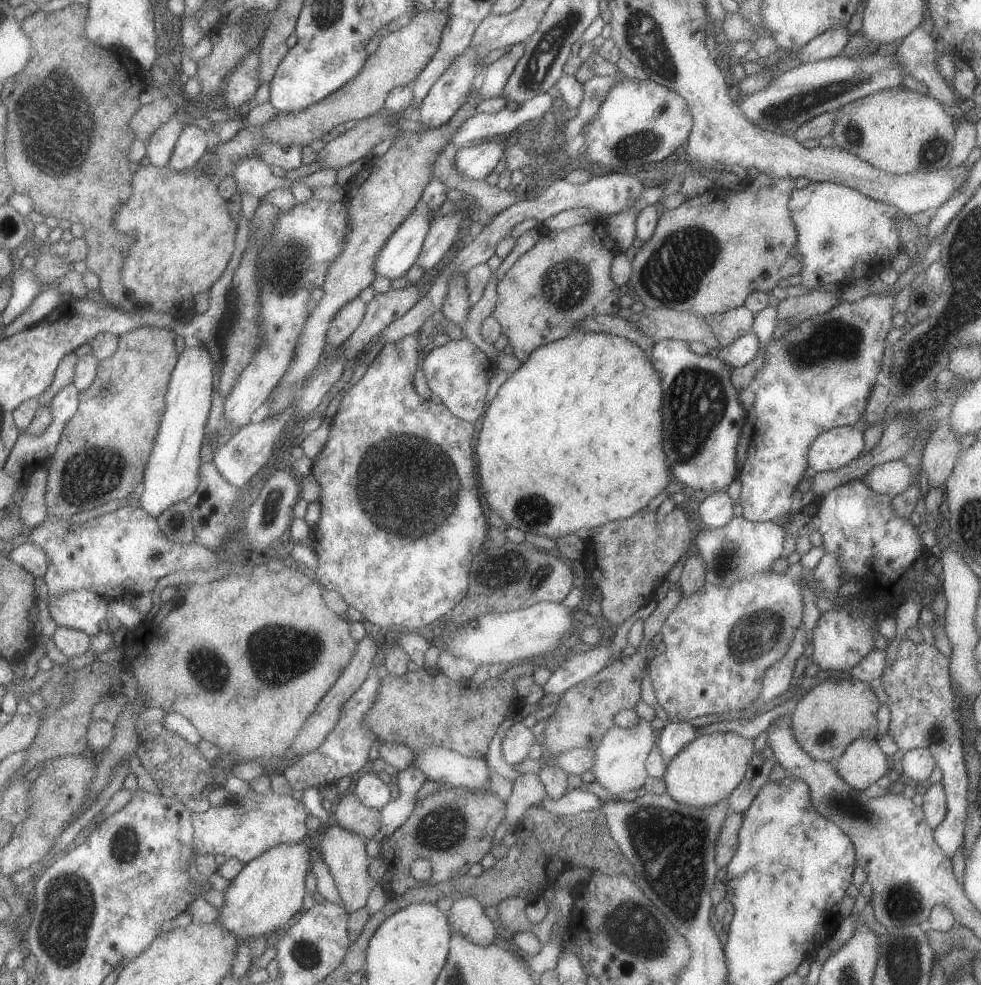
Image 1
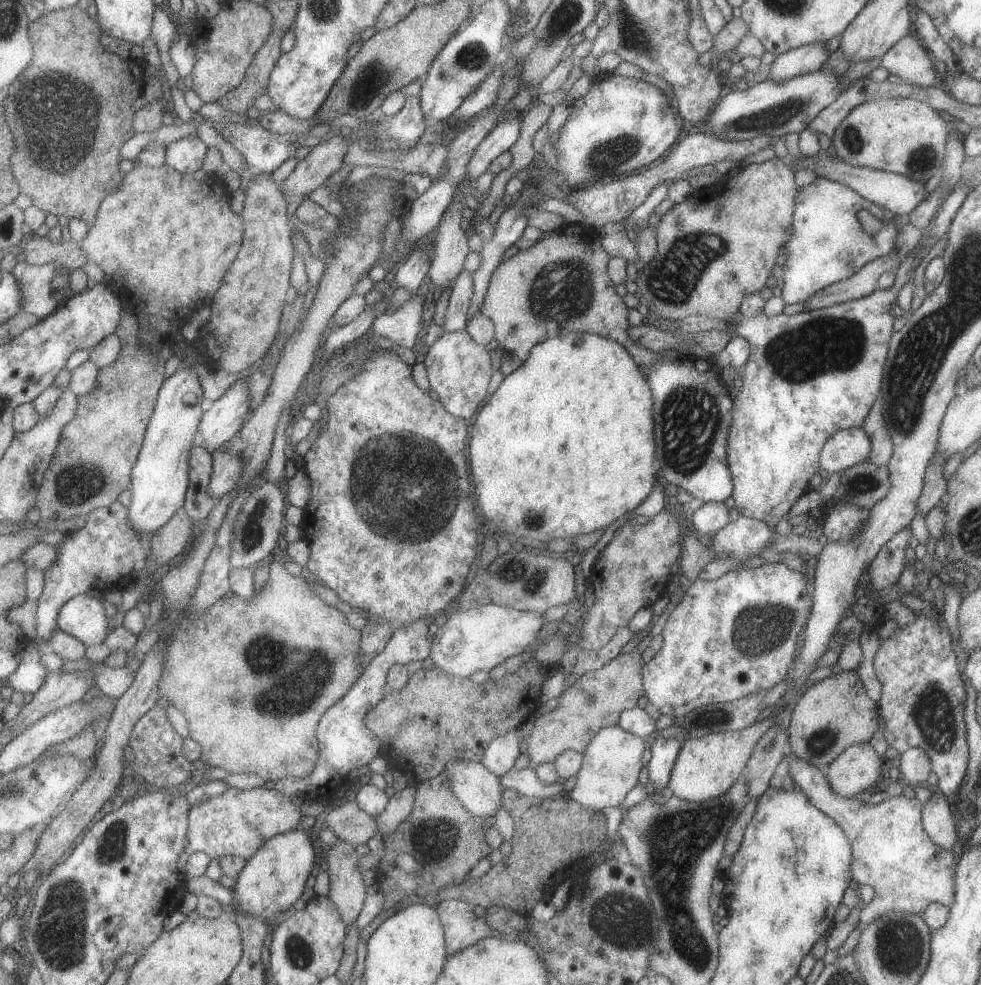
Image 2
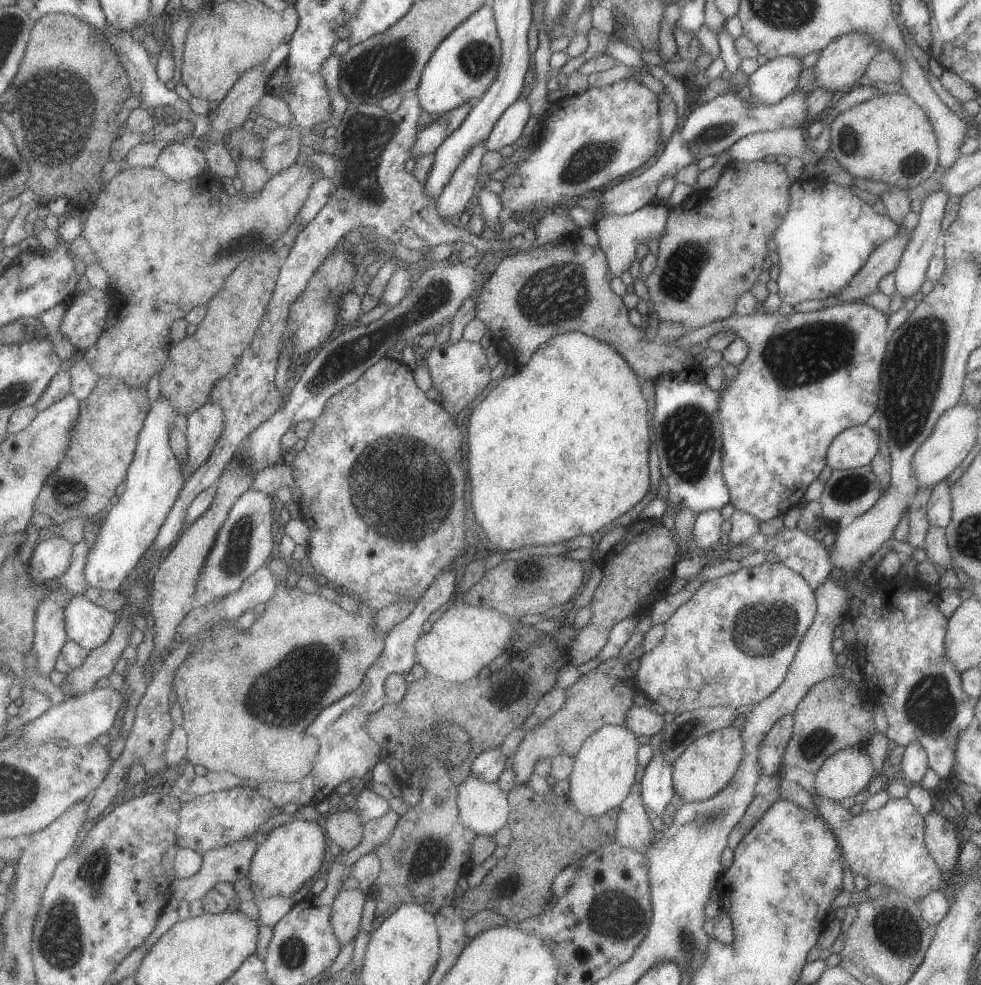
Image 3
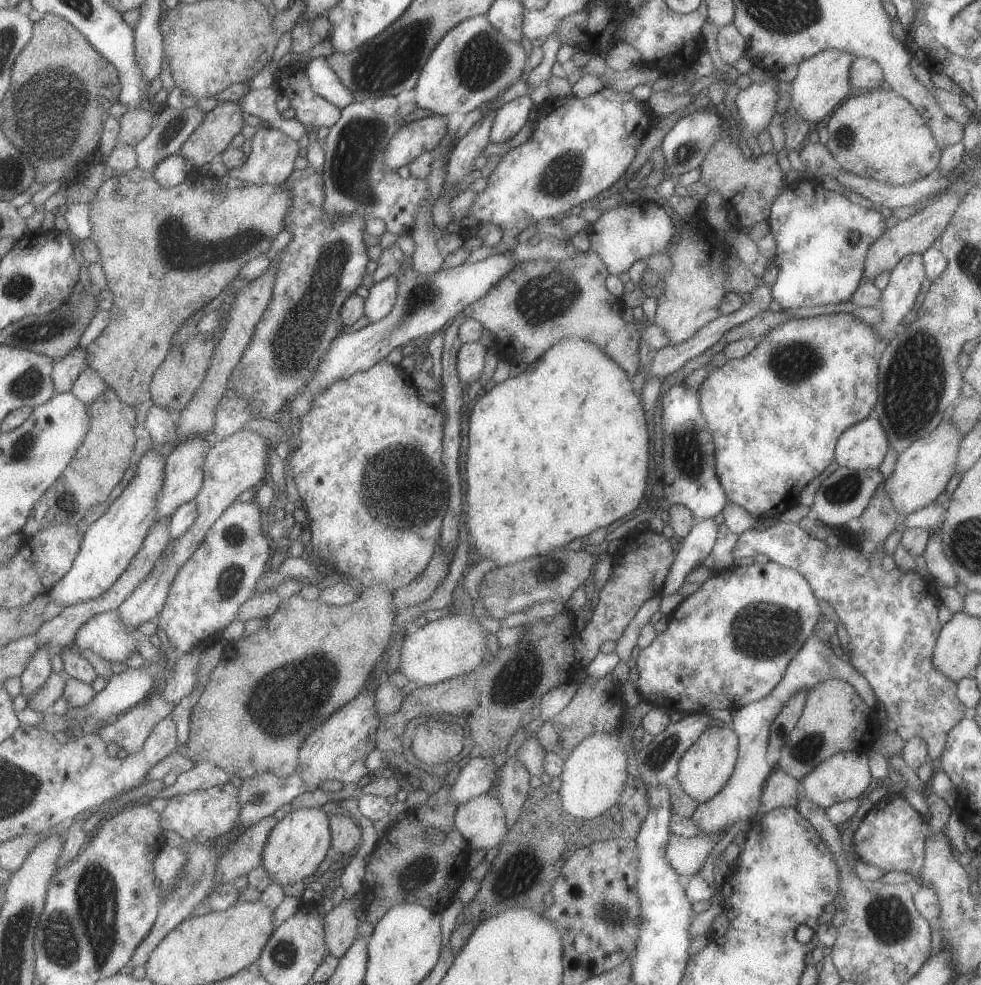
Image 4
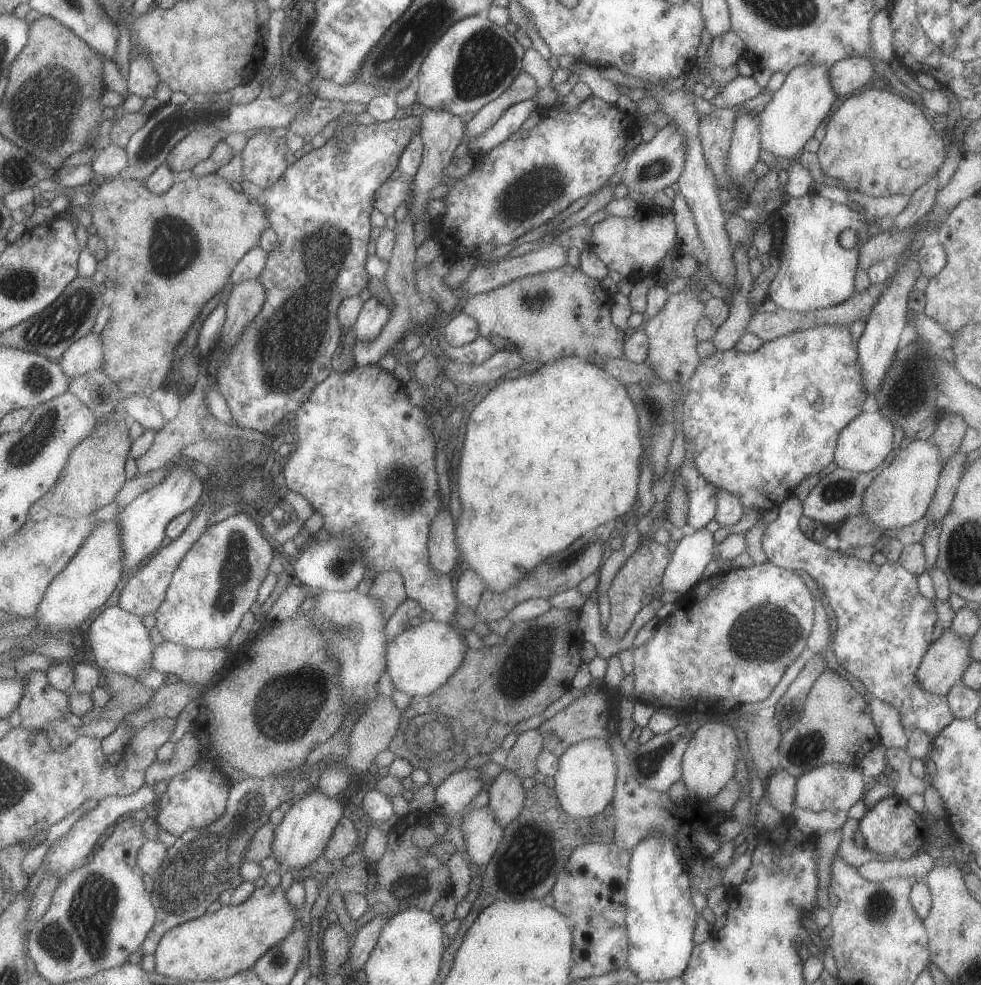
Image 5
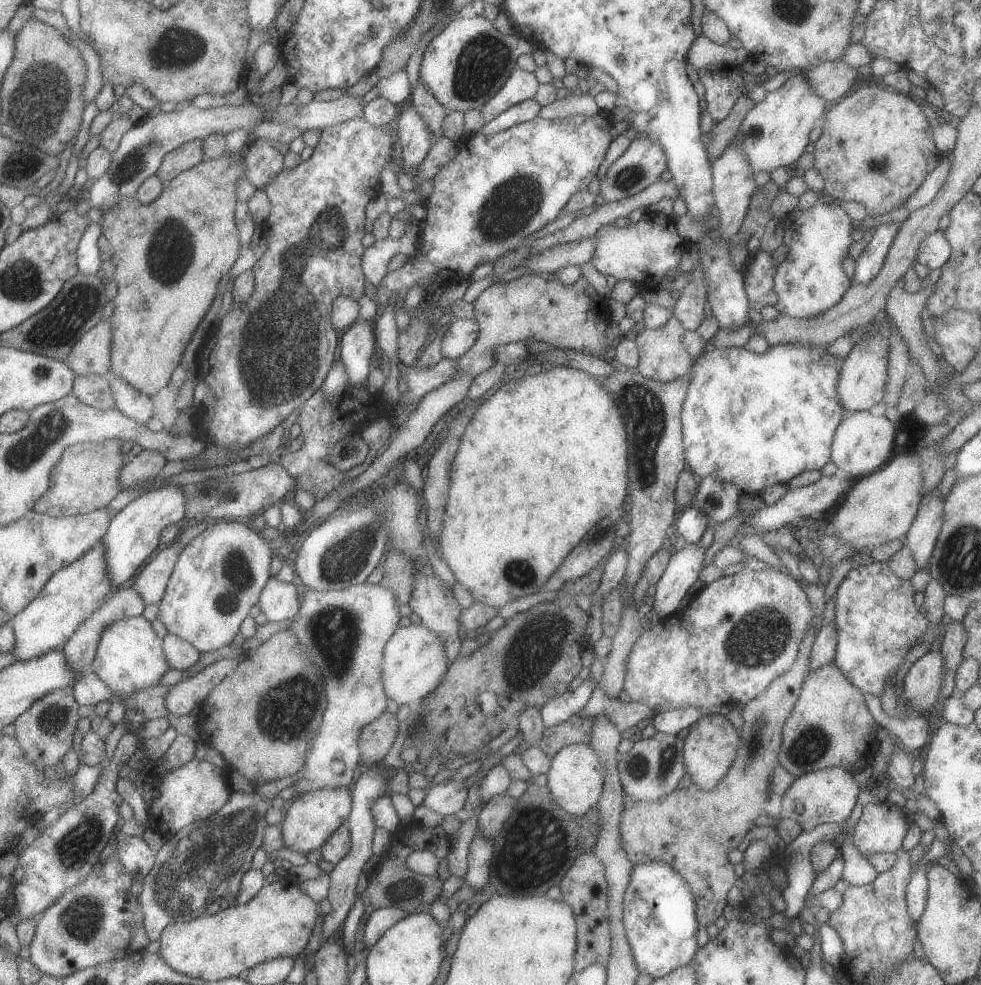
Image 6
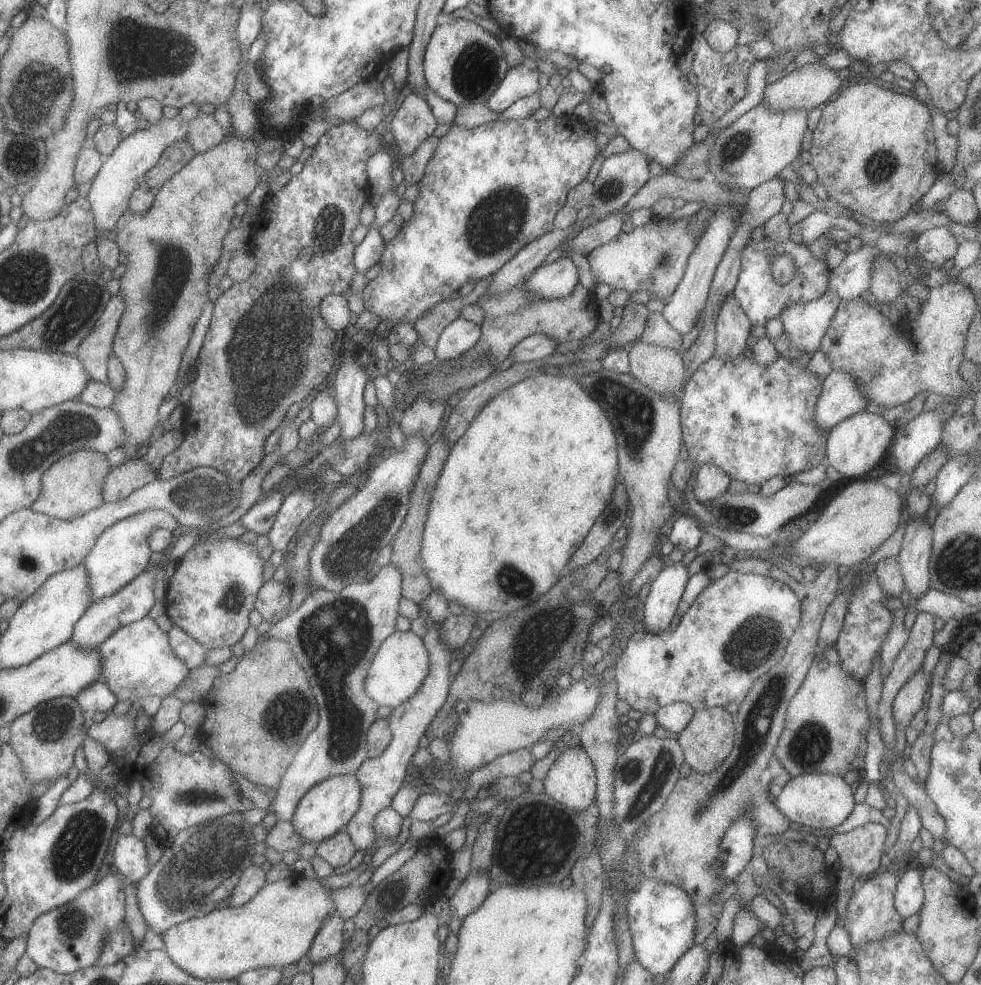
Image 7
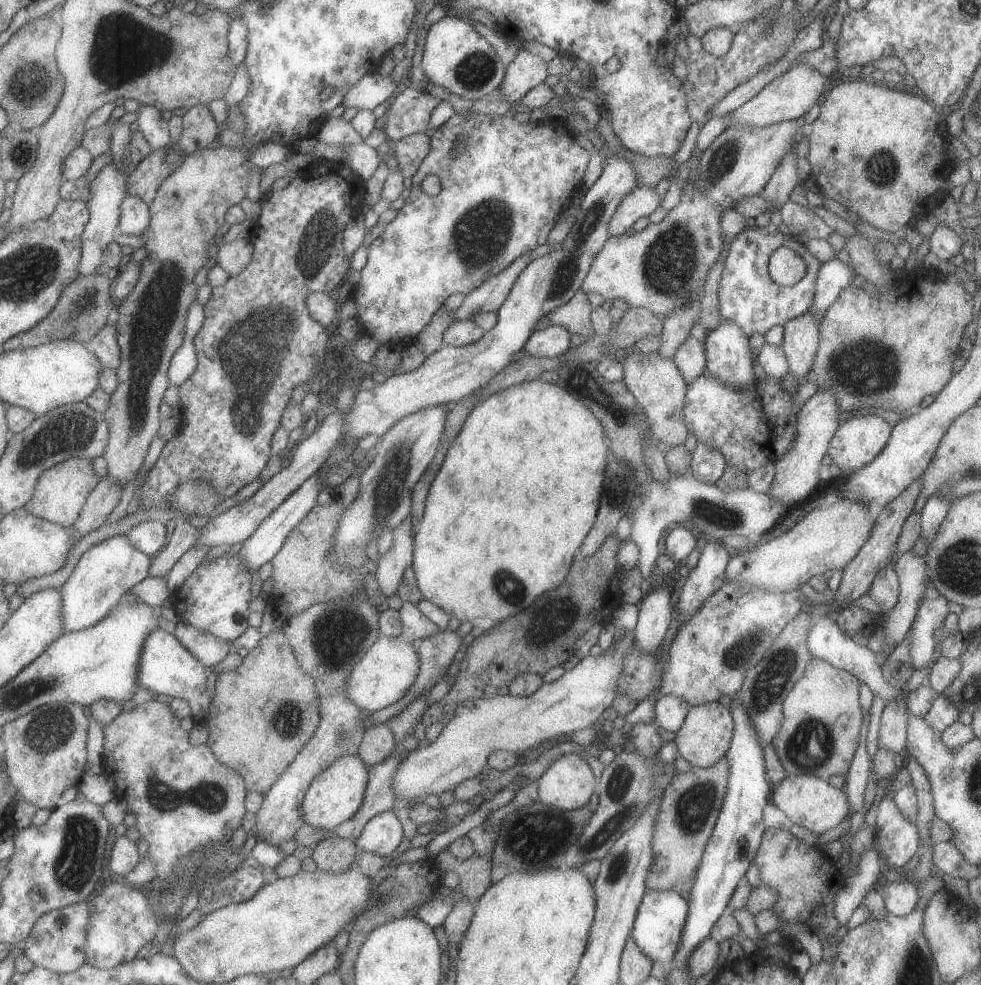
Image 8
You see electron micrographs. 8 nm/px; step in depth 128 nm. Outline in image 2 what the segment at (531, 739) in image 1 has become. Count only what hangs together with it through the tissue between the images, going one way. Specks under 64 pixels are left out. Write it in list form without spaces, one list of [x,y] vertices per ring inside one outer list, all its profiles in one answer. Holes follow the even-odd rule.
[[[521,727],[510,730],[508,735],[500,736],[492,742],[484,757],[484,764],[498,776],[502,777],[514,769],[518,758],[526,752],[525,739],[522,738]]]

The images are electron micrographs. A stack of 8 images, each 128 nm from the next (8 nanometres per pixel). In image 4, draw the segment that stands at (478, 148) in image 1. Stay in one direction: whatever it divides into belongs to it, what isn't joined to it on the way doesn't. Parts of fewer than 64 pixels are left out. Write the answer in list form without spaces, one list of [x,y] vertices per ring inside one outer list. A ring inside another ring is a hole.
[[[524,95],[506,103],[499,109],[491,138],[493,142],[502,144],[509,140],[517,140],[518,132],[528,124],[534,106],[536,106],[534,98]]]

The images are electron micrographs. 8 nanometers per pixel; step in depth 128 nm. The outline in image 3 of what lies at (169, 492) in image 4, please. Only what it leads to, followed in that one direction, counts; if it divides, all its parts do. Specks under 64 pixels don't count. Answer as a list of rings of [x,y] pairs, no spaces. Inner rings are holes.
[[[210,401],[188,416],[190,460],[188,464],[183,464],[186,478],[191,479],[195,472],[211,459],[216,446],[224,436],[224,428],[226,412],[219,401]]]

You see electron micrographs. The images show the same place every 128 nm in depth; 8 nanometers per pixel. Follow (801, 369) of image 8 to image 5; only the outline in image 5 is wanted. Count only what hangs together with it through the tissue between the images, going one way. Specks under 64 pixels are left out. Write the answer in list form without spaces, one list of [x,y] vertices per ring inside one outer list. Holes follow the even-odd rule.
[[[816,192],[801,197],[788,197],[783,205],[772,212],[773,251],[780,260],[780,270],[772,279],[768,289],[768,297],[776,306],[792,311],[813,311],[826,307],[836,306],[846,302],[855,291],[856,274],[858,274],[860,248],[870,240],[868,228],[872,220],[858,212],[858,208],[850,203],[837,203],[824,198]],[[844,230],[855,230],[858,233],[859,243],[855,248],[848,250],[840,245],[840,234]]]

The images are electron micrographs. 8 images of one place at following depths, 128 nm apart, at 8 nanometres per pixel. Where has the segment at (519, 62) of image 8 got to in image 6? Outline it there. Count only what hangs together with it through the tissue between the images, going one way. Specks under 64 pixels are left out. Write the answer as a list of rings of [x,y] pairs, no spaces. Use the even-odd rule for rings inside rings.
[[[518,68],[506,87],[483,109],[486,121],[493,122],[518,104],[536,99],[541,88],[535,72]]]

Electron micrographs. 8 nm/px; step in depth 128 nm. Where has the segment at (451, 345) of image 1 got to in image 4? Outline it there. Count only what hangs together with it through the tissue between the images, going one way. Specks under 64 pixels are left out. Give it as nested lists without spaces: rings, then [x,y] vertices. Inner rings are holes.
[[[479,341],[463,345],[459,354],[458,370],[460,371],[460,378],[466,386],[478,382],[484,374],[488,350],[488,346],[484,346]]]

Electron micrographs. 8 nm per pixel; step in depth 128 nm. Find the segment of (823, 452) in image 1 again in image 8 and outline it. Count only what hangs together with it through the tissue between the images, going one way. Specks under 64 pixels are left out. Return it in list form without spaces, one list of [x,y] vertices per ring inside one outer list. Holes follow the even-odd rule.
[[[874,413],[849,415],[846,421],[839,425],[832,440],[828,455],[844,475],[870,464],[886,446],[893,430],[893,421],[888,421]]]

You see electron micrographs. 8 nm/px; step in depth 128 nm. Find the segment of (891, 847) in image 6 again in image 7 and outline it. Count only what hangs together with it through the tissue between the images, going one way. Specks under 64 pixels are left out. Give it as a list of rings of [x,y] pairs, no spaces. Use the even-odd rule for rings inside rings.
[[[870,822],[845,833],[830,834],[830,844],[839,854],[841,868],[856,872],[856,876],[868,876],[881,870],[880,858],[886,853],[885,825]]]

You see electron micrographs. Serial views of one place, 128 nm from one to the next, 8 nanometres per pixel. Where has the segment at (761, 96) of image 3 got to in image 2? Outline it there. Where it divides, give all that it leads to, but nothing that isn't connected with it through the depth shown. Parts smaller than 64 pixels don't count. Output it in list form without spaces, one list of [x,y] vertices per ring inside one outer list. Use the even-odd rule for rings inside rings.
[[[826,42],[808,44],[780,53],[774,63],[769,65],[769,80],[772,82],[784,82],[794,76],[802,76],[808,72],[821,70],[826,64],[830,52],[826,49]]]

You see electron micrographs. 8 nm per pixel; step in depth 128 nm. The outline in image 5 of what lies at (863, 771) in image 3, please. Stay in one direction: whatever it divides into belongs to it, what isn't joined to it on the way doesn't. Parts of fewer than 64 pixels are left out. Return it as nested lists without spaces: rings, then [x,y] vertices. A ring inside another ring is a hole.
[[[838,762],[826,763],[824,766],[805,772],[797,778],[796,807],[808,812],[824,812],[826,810],[848,811],[863,797],[867,780],[859,766]]]

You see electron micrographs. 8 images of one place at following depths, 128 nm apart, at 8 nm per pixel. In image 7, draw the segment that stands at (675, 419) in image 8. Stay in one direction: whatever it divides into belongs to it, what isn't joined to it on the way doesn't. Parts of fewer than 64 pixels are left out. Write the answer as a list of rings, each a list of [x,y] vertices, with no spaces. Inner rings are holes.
[[[635,341],[629,351],[630,374],[660,396],[680,396],[685,388],[686,367],[683,355],[670,348],[660,348]]]

